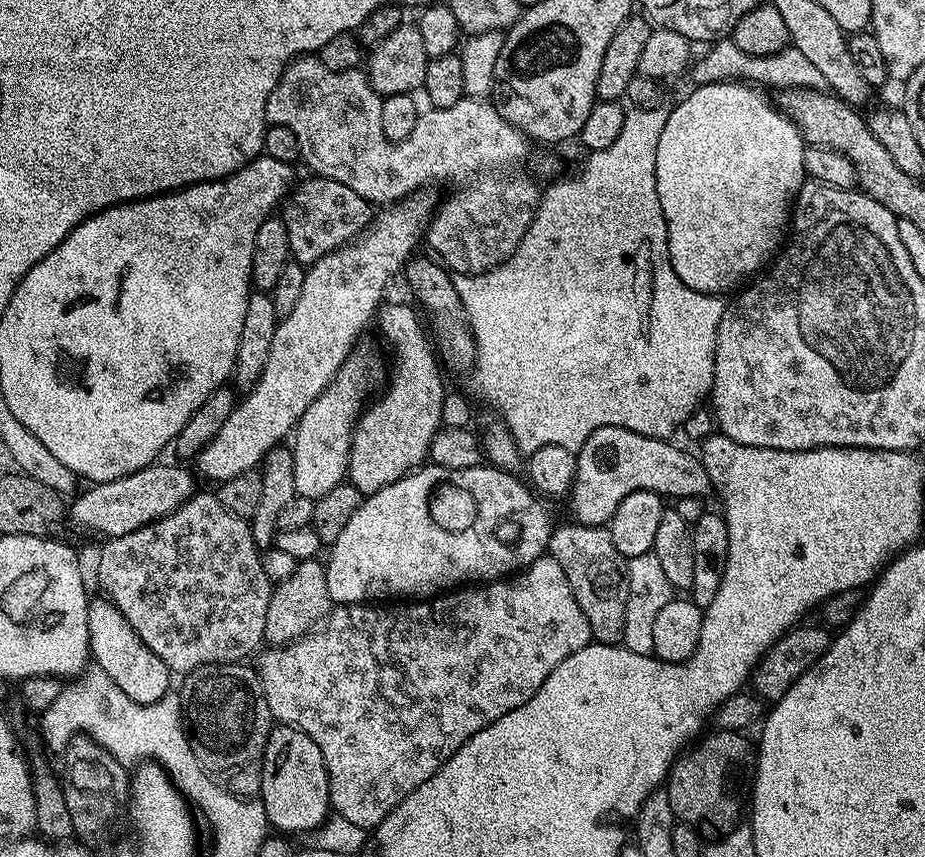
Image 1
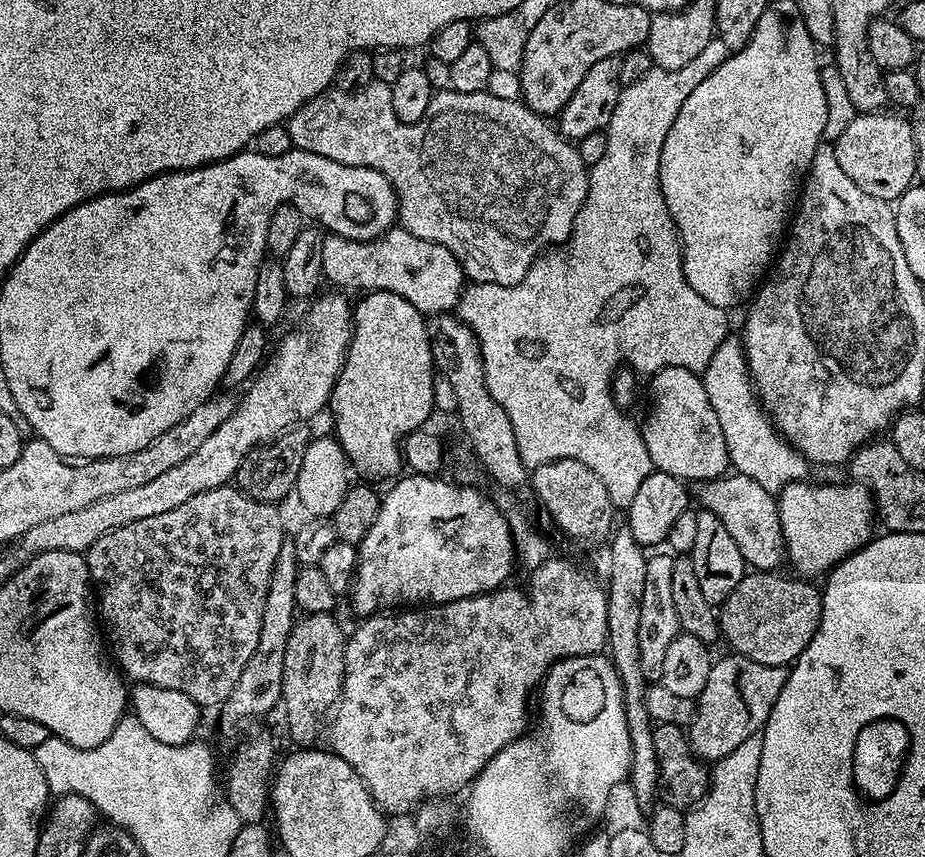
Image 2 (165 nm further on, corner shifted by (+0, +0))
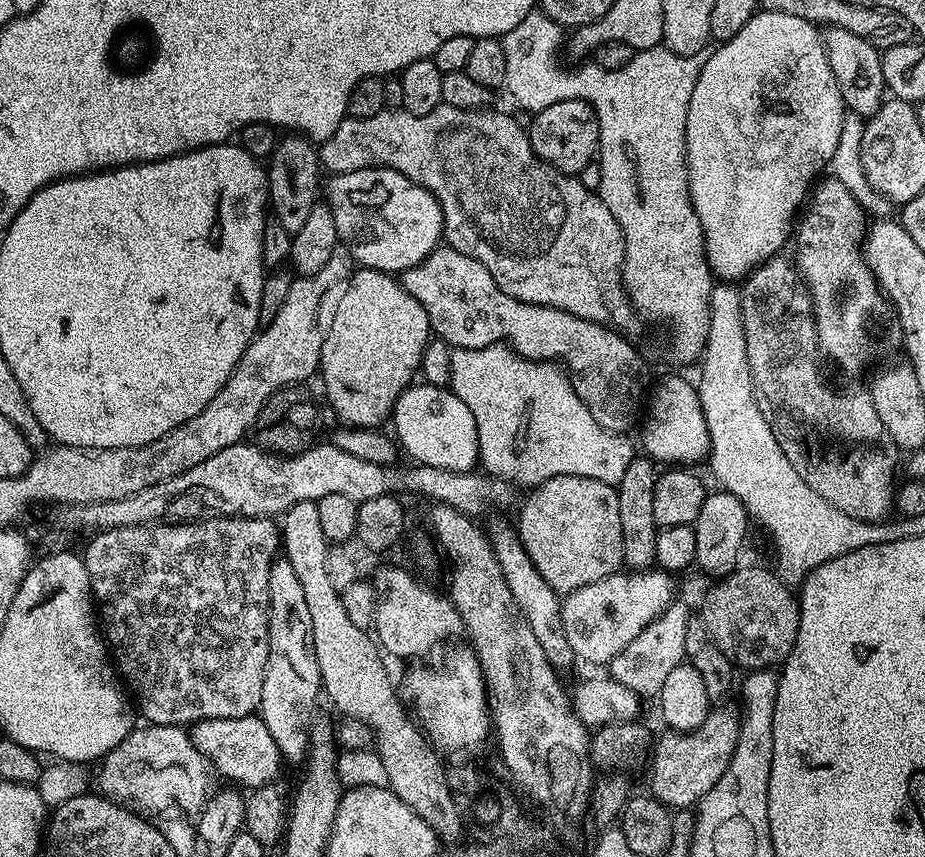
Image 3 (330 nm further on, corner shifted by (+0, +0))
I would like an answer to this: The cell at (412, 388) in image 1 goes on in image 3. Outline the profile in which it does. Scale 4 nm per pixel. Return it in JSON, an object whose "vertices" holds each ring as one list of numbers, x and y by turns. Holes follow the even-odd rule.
{"vertices":[[373,268,353,271,322,342,318,369,339,423,349,428,379,429,380,423,391,417,396,399,417,379,429,339,426,310,395,275]]}

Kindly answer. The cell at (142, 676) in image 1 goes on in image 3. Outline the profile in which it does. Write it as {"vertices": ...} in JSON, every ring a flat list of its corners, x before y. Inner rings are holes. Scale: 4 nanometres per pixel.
{"vertices":[[259,715,200,720,191,725,190,735,196,749,219,775,221,772,226,779,245,784,245,789,261,788,263,784,279,781,282,757]]}

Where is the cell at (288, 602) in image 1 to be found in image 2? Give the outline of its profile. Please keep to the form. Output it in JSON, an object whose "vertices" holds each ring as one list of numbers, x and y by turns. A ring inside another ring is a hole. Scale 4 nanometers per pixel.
{"vertices":[[326,612,304,614,292,625,290,640,286,642,286,666,282,670,282,709,288,715,288,732,292,735,293,745,312,746,321,739,325,727,324,715,337,707,344,691,344,645,346,632,340,629,335,615]]}

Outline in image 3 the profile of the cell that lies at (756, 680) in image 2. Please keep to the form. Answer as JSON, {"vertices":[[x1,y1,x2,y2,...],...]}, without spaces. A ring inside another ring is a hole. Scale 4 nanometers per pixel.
{"vertices":[[724,702,713,707,702,722,702,726,698,726,695,732,682,733,664,730,661,736,655,737,650,749,650,763,646,768,648,784,652,787,649,788,651,795,668,805,669,809,688,810,699,805,702,797,716,785,718,778,722,778,722,774,726,774,726,770,730,766,730,758,734,758,734,746,738,746,738,730,740,729,741,713,738,711,737,705,733,704]]}

